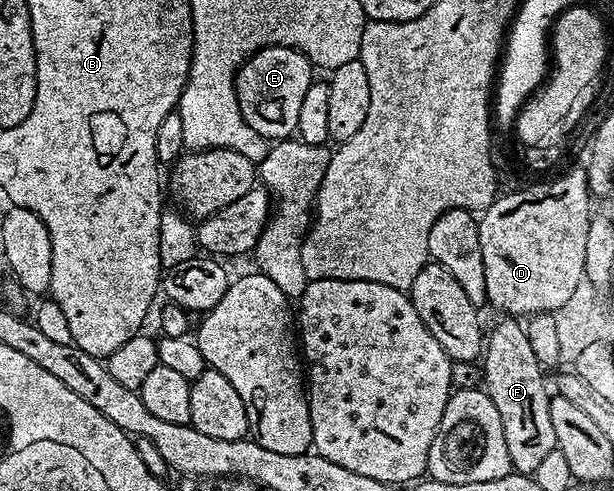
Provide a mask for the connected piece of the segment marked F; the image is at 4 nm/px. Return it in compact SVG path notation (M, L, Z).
M504 316L487 335L482 357L483 381L486 394L496 405L504 425L511 469L515 473L533 475L548 454L557 449L554 424L550 419L550 391L523 323L512 316Z

